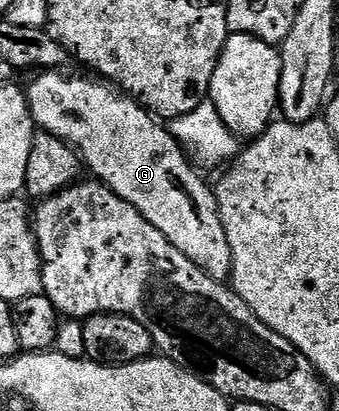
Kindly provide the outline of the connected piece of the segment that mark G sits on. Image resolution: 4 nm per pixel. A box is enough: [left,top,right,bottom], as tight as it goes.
[24,70,234,282]

